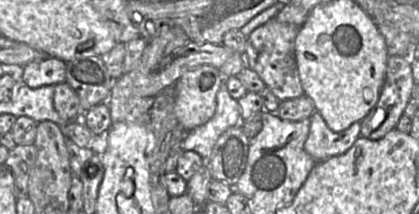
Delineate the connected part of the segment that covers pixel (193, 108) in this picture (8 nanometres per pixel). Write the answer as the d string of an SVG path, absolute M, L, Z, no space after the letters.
M200 65L184 72L175 82L174 114L185 131L205 124L217 106L217 92L225 79L211 65Z

